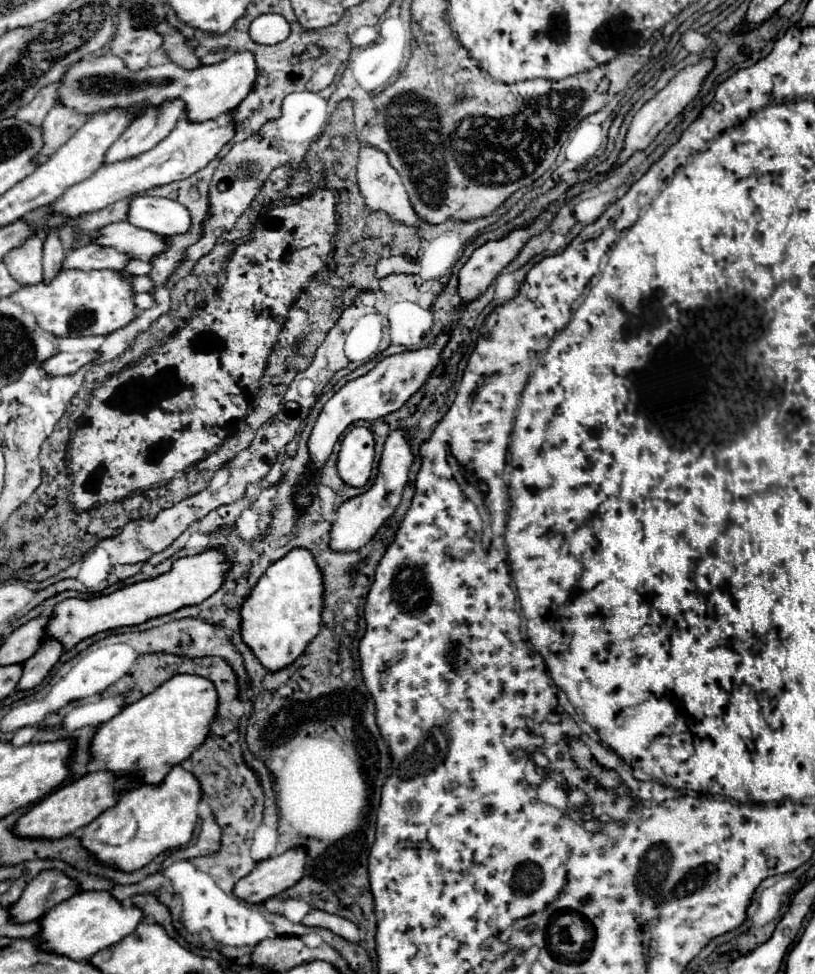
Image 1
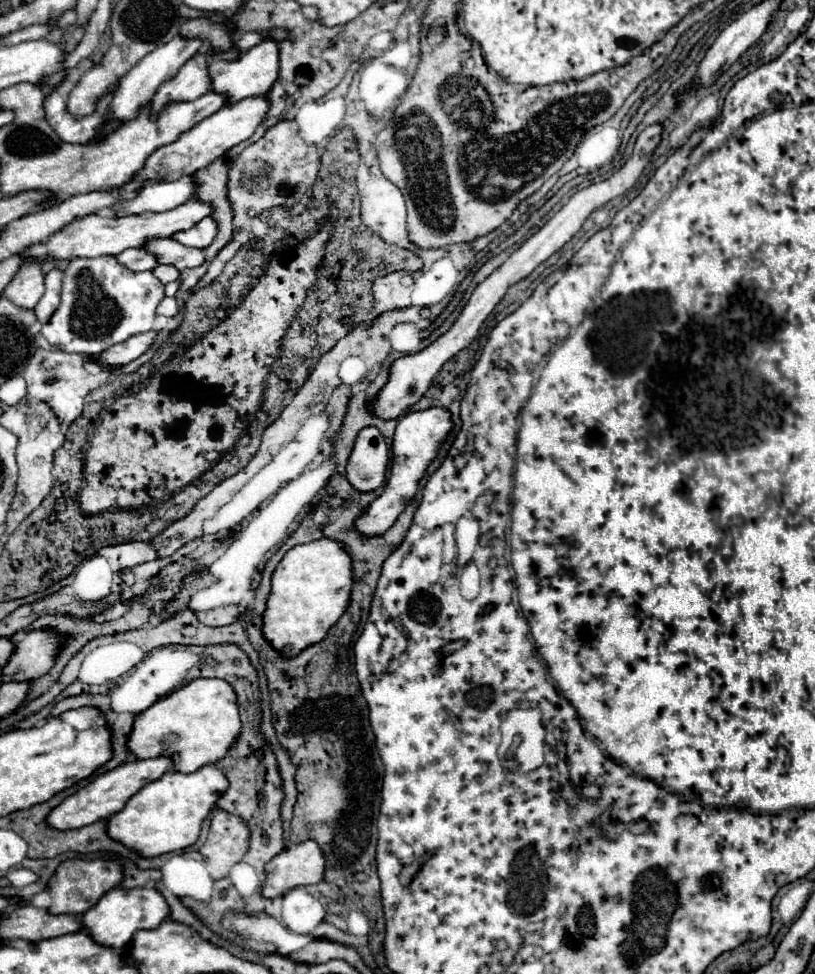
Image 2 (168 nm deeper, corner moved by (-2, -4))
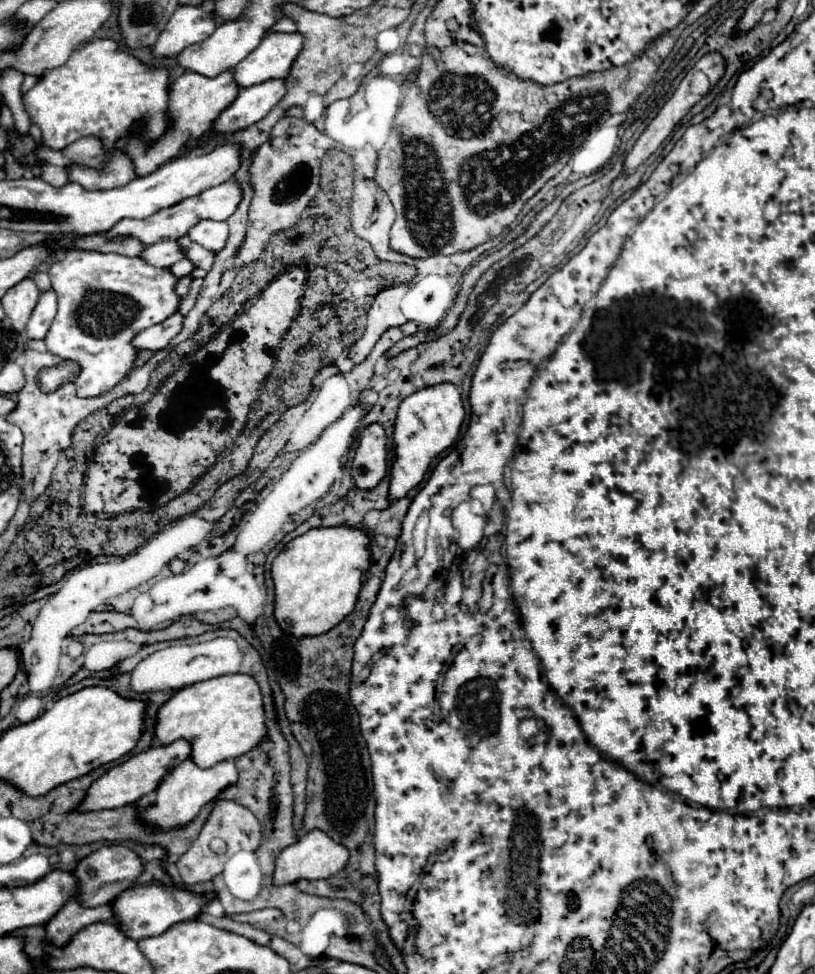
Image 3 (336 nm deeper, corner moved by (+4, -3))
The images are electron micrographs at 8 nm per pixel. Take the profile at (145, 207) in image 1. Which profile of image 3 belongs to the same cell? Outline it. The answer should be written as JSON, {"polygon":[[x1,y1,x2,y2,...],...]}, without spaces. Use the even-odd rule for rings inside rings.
{"polygon":[[201,220,189,230,189,238,211,252,223,250,227,236,229,236,227,222,215,222,215,220]]}

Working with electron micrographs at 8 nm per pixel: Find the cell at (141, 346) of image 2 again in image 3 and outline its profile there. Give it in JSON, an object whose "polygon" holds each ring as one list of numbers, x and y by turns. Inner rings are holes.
{"polygon":[[173,314,169,320,155,324,153,328,147,328,145,332,137,334,137,340,133,340,133,344,137,344,137,348,141,350,161,350,165,348,183,328,183,314]]}

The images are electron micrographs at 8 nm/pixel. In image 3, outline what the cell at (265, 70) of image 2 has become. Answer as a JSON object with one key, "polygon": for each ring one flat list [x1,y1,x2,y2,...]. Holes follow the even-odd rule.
{"polygon":[[269,32,261,44,241,64,235,66,237,84,247,88,271,78,287,78,301,50,303,36,299,32]]}

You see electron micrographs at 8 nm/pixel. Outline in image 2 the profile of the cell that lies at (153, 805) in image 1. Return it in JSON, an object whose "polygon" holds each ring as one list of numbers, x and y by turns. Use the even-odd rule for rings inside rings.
{"polygon":[[215,765,201,767,199,771,187,775,167,771,163,777,147,783,139,793,135,793,121,813,107,819,107,835,141,857,183,851,197,841,201,831,199,825,225,789,227,779,219,773,219,769,215,769]]}

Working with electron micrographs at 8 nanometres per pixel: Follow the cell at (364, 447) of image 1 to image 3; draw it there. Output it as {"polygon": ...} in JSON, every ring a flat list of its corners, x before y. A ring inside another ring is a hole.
{"polygon":[[369,424,361,434,359,448,351,464,351,476,359,488,375,488,387,474,385,448,387,434,383,426]]}

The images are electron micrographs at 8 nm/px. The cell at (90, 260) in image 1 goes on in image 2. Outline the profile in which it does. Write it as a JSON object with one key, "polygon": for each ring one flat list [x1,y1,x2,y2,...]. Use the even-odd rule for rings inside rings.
{"polygon":[[125,249,123,253,115,255,117,263,121,263,123,267,131,269,131,271,147,271,157,267,159,263,155,261,155,257,151,253,147,253,145,249]]}

